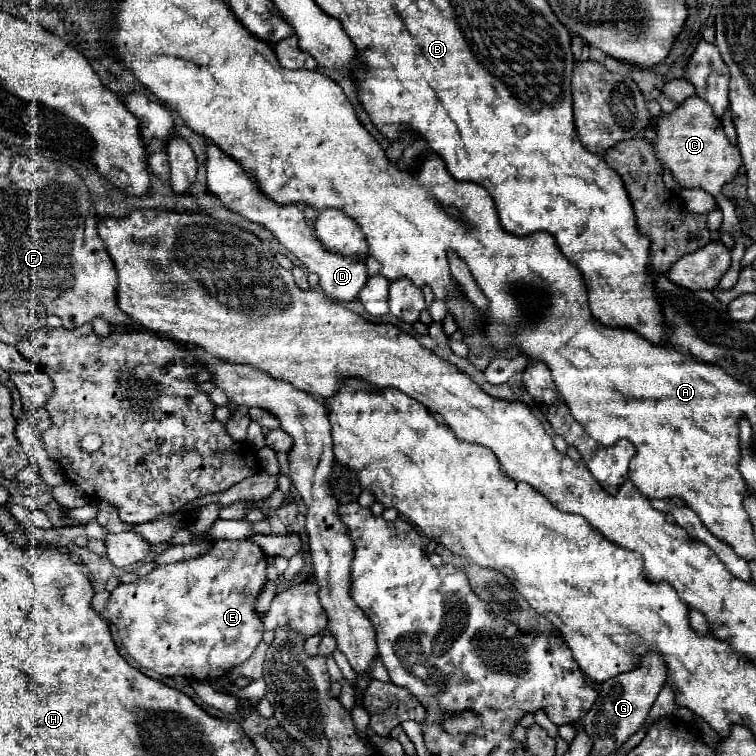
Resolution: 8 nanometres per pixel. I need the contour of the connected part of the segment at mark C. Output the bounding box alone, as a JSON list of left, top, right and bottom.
[653,96,741,196]

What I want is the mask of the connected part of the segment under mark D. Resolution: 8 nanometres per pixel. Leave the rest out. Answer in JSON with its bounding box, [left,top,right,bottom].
[207,144,367,302]

